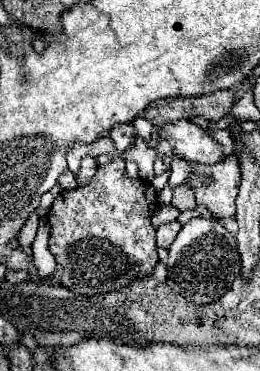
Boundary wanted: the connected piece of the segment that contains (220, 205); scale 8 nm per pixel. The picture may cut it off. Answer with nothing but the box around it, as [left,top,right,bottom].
[187,153,241,217]

